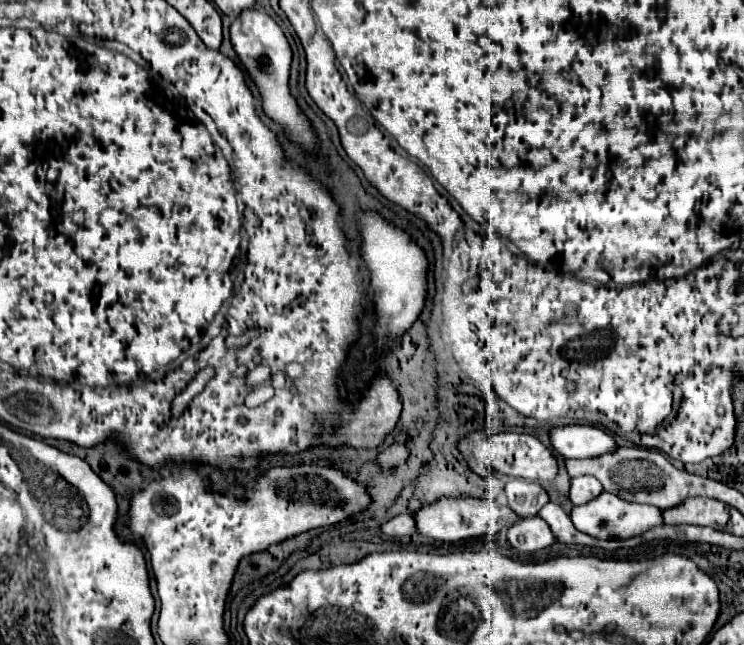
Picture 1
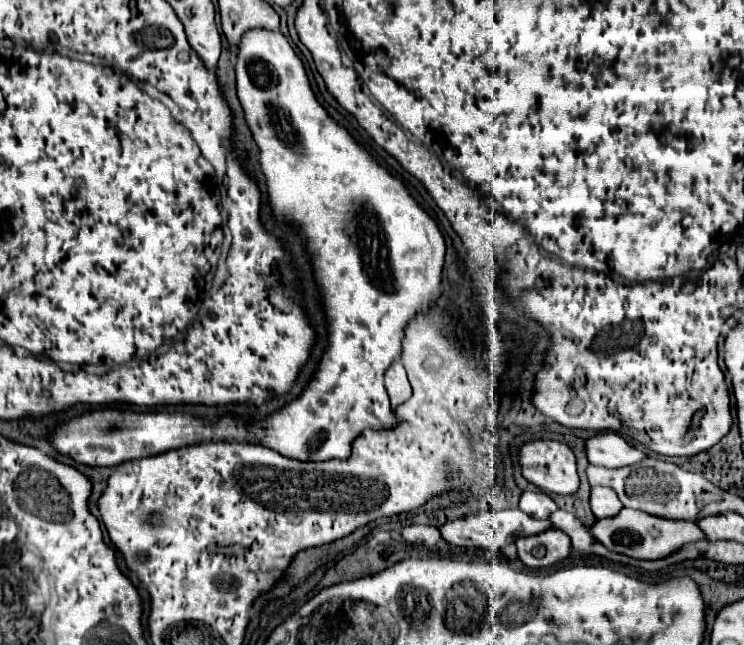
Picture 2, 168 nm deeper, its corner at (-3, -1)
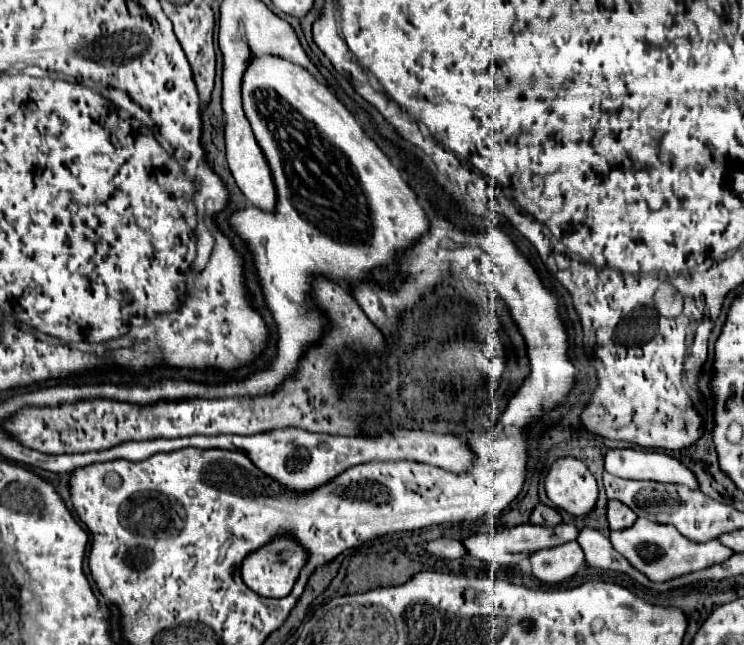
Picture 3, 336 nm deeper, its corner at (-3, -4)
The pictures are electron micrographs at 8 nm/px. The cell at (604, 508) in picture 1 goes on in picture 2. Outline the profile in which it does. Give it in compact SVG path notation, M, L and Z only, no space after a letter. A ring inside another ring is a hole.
M623 508L621 514L617 514L617 518L597 520L591 532L609 550L631 556L631 558L639 558L639 560L661 560L677 552L683 544L705 540L705 534L695 522L673 522L673 520L657 518L653 514L647 514L643 510L633 510L633 508Z

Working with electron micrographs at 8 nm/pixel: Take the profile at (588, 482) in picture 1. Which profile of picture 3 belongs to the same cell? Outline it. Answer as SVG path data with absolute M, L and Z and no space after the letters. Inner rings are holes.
M613 499L607 501L607 521L609 521L611 529L625 529L625 527L633 525L635 519L637 519L637 515L621 501L613 501Z

